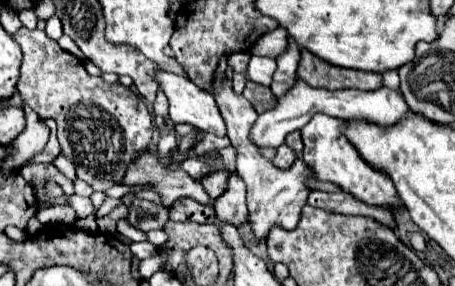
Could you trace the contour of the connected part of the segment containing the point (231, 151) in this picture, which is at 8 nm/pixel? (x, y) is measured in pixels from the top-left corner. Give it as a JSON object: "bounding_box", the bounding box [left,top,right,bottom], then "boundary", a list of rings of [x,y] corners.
{"bounding_box":[218,147,236,173],"boundary":[[[226,147],[218,155],[222,157],[222,169],[224,171],[228,171],[228,173],[236,171],[236,149],[234,147]]]}

